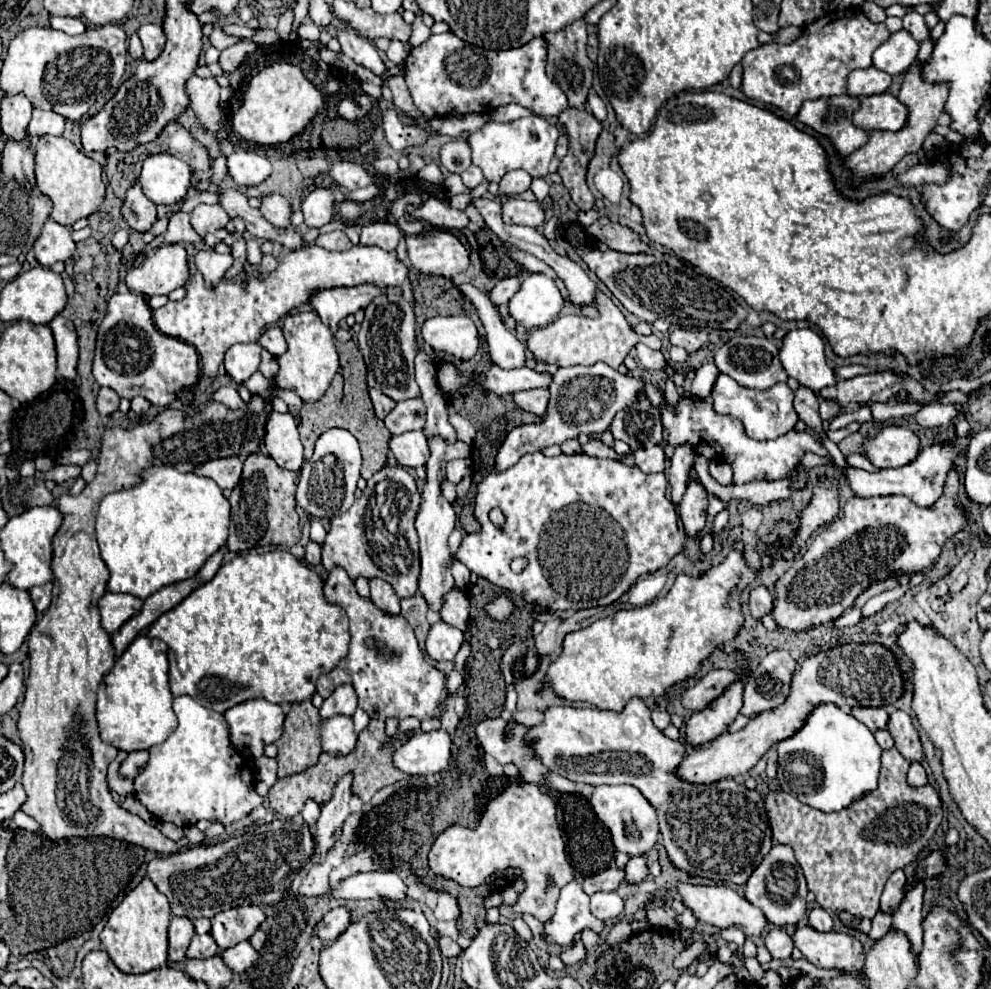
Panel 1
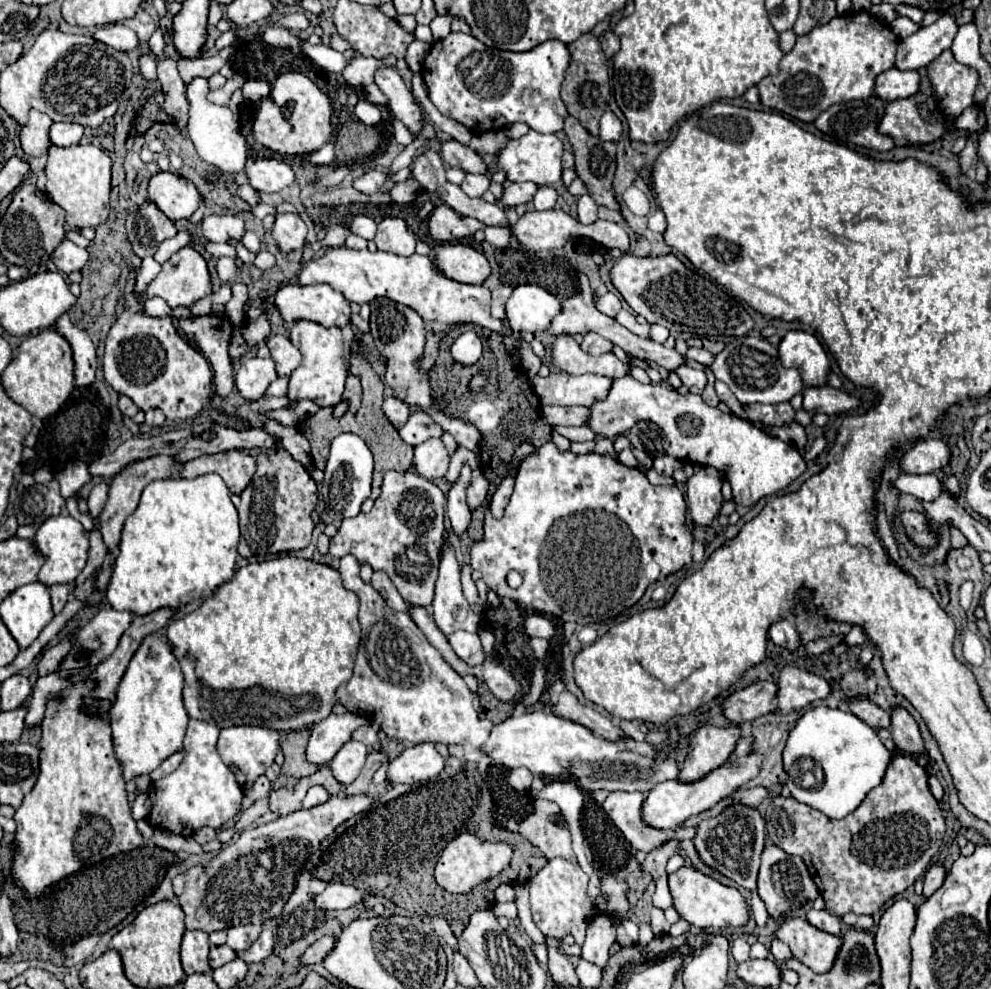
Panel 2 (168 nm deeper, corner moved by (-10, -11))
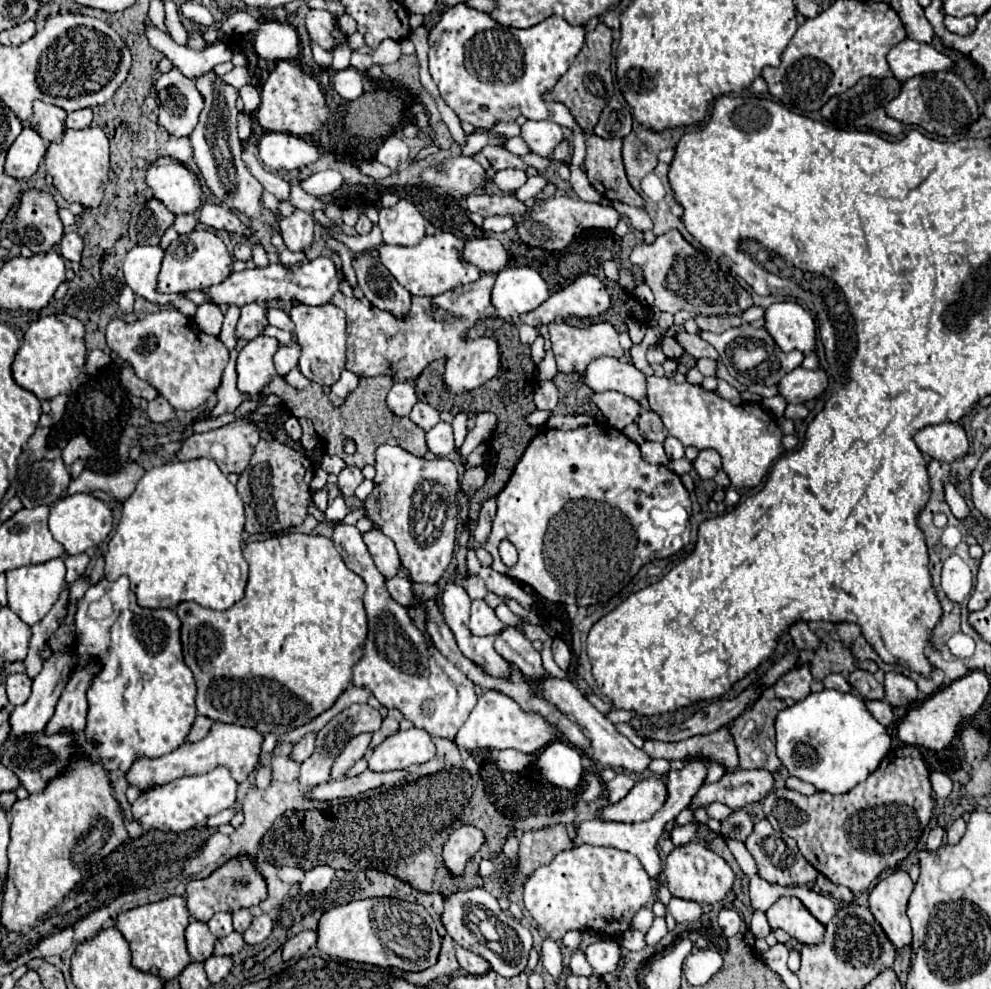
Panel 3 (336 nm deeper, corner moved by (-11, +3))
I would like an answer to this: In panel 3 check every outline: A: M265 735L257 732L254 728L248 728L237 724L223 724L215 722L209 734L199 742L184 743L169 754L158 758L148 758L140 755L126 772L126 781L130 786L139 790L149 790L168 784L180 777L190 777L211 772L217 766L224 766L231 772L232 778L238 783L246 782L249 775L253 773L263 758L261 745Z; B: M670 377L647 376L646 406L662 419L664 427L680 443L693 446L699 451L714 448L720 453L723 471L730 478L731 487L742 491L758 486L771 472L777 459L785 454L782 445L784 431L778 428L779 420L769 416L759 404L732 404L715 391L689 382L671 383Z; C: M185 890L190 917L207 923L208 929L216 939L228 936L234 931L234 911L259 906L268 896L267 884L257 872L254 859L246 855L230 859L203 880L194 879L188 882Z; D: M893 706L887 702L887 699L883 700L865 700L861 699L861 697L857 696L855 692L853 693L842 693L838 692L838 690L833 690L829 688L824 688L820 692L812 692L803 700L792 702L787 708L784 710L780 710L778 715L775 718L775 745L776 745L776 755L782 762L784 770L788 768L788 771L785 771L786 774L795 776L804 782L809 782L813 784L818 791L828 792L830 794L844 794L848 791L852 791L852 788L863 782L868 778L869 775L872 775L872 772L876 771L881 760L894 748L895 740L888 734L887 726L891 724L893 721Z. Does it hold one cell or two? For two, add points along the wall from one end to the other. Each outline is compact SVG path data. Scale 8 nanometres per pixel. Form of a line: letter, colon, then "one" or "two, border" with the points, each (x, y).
A: one
B: one
C: two, border (231, 914), (228, 911), (218, 911), (206, 922)
D: two, border (864, 701), (863, 704), (869, 713), (885, 727)

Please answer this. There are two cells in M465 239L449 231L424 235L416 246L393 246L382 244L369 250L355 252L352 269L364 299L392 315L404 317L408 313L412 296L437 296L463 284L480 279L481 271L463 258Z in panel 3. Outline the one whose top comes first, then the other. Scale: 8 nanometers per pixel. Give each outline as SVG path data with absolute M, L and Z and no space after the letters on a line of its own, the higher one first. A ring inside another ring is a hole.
M438 231L433 236L424 235L424 239L416 246L382 244L377 247L376 259L384 264L411 296L437 296L480 279L481 271L464 260L463 247L465 239L449 231Z
M377 247L355 252L352 258L352 269L364 299L392 315L404 317L408 313L412 296L402 286L384 264L376 259Z

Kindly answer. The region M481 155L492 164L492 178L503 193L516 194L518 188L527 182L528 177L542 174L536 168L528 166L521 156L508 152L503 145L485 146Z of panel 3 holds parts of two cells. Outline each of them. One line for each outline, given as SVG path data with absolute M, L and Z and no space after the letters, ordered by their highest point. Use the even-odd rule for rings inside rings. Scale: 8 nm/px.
M503 145L485 146L481 151L481 155L489 160L490 164L492 164L491 169L493 169L494 172L505 170L505 168L517 168L523 170L523 172L527 172L528 177L542 174L536 168L528 166L528 164L522 160L521 156L508 152Z
M505 168L495 171L492 178L503 193L516 194L518 188L527 182L528 175L517 168Z

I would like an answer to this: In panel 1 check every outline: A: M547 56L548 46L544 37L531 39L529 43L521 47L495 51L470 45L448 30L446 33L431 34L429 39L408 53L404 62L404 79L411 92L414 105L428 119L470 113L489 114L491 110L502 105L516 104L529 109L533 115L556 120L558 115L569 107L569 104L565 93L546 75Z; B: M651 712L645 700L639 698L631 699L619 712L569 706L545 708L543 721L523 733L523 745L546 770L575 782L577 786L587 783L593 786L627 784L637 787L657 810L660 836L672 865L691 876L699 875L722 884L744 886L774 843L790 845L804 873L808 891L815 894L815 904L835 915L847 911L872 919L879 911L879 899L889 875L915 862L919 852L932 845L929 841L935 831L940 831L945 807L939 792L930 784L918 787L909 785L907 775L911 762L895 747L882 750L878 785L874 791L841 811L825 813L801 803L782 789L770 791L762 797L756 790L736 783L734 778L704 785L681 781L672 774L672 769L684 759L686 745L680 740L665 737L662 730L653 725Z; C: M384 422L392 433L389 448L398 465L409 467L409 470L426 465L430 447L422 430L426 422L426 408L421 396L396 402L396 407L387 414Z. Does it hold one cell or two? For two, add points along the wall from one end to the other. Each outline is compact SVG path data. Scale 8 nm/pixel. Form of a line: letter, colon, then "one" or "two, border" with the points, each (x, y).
A: one
B: two, border (764, 797), (764, 811), (768, 819), (771, 838), (775, 842)
C: two, border (421, 430), (409, 430), (392, 436)

